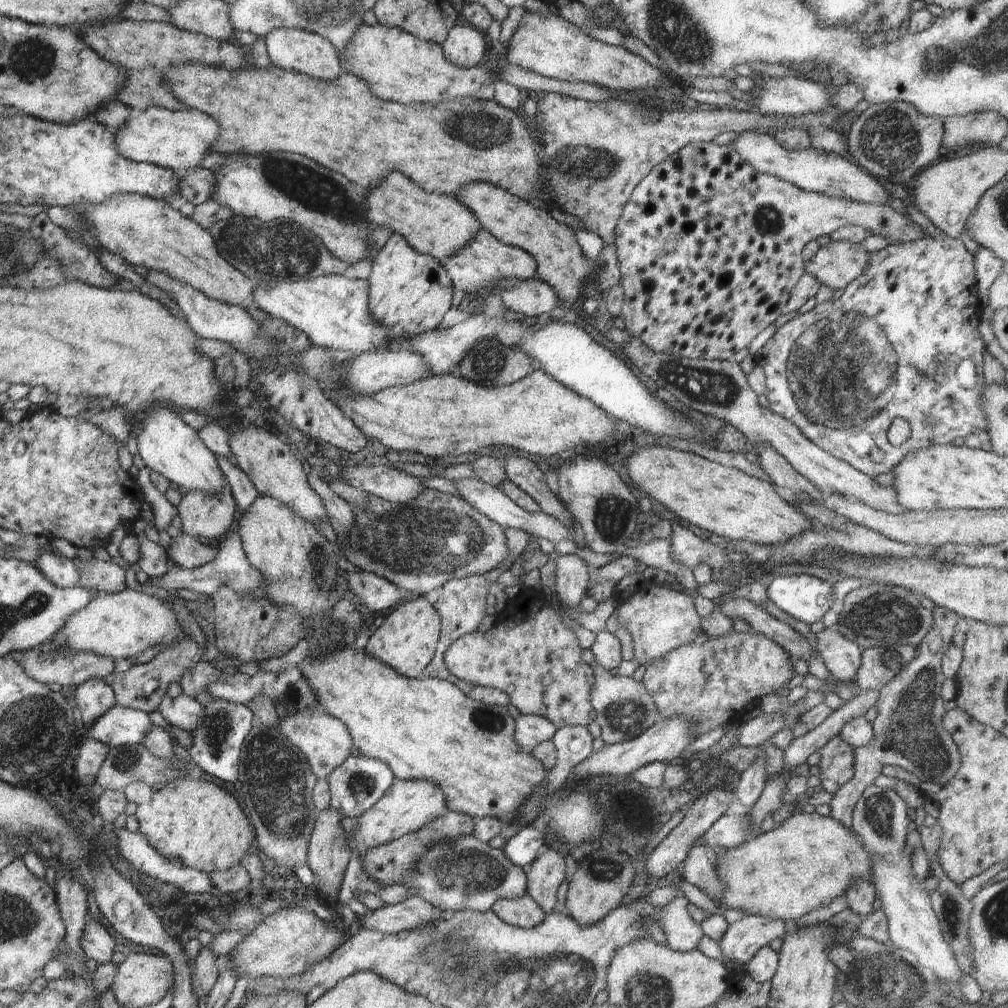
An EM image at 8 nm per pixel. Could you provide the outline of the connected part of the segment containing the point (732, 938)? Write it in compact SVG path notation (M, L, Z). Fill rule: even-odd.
M746 915L728 925L721 938L724 966L728 961L746 964L762 947L768 947L776 939L782 939L788 931L788 923L760 915Z

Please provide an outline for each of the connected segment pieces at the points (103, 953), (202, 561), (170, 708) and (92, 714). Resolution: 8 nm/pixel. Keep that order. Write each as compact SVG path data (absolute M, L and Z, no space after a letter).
M97 919L87 921L80 937L81 949L97 964L110 962L114 953L114 939Z
M184 532L175 538L171 538L168 556L180 567L195 569L211 563L219 553L219 548L200 543L193 536Z
M184 693L175 698L166 694L162 697L157 710L170 726L191 734L203 719L204 707L196 699Z
M98 677L89 678L76 687L75 701L86 728L117 704L112 688Z

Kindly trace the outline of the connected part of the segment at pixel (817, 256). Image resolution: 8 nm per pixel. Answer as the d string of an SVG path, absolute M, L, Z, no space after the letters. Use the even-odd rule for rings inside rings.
M831 240L805 262L805 272L832 290L846 288L866 270L869 254L860 243Z

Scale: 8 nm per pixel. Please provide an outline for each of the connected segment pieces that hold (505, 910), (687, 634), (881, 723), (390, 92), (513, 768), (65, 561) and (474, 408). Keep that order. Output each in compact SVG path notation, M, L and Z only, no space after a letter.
M528 894L517 899L498 899L491 910L504 922L525 929L537 927L548 914Z
M644 579L637 591L628 597L622 598L618 602L618 621L619 626L626 626L633 638L633 660L637 661L640 666L644 666L658 657L664 656L667 652L690 644L698 634L702 633L700 628L701 616L696 612L694 598L683 592L675 591L670 586L659 586L653 580Z
M936 606L932 612L931 632L916 647L913 661L897 674L884 688L881 688L873 726L873 737L868 744L853 747L854 776L832 794L830 817L843 827L852 828L853 808L862 798L867 786L874 785L886 765L906 769L918 782L930 781L944 784L959 770L959 748L953 738L943 729L943 716L947 712L942 700L941 688L945 681L941 660L951 644L958 614L950 609Z
M360 23L349 43L337 53L344 73L357 76L366 83L374 96L402 104L436 104L458 97L472 97L484 84L494 81L493 74L484 67L465 69L450 64L444 56L442 45L419 39L401 28L380 23Z
M351 642L334 649L331 653L326 653L317 659L310 659L300 664L301 676L309 687L314 691L316 700L326 710L327 714L343 722L350 731L353 740L353 746L358 748L362 755L367 757L376 757L388 765L392 774L397 779L428 779L434 781L445 794L449 811L458 811L473 816L475 820L480 817L496 817L503 823L509 823L512 819L517 819L517 812L532 794L532 788L542 784L545 781L548 771L532 756L532 753L526 753L518 748L514 740L515 723L513 718L507 712L506 708L496 705L487 705L480 701L475 701L472 697L465 695L458 687L448 682L446 679L408 679L396 672L392 667L379 661L377 658L368 656L361 650L355 650Z
M53 552L41 554L36 561L38 563L37 569L52 584L63 589L77 586L79 572L72 559Z
M539 367L514 384L501 387L485 387L453 375L432 375L406 386L385 388L370 396L352 394L342 387L334 387L327 398L358 427L369 442L382 442L386 448L396 452L418 452L440 458L474 453L488 446L503 446L514 452L530 452L536 456L556 456L562 450L578 444L590 444L592 440L602 442L612 432L612 424L620 424L603 408L565 387Z

